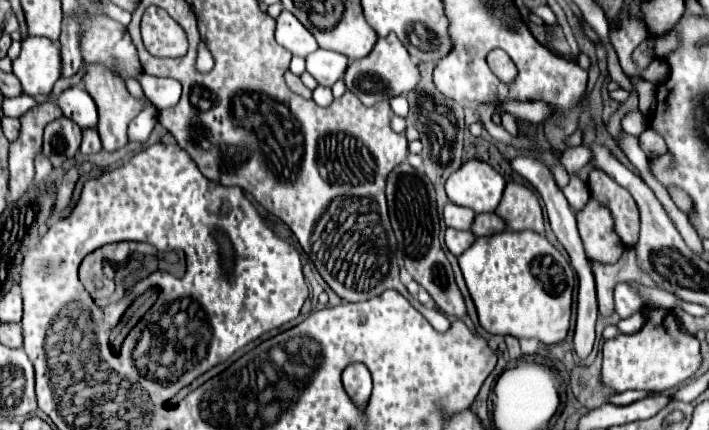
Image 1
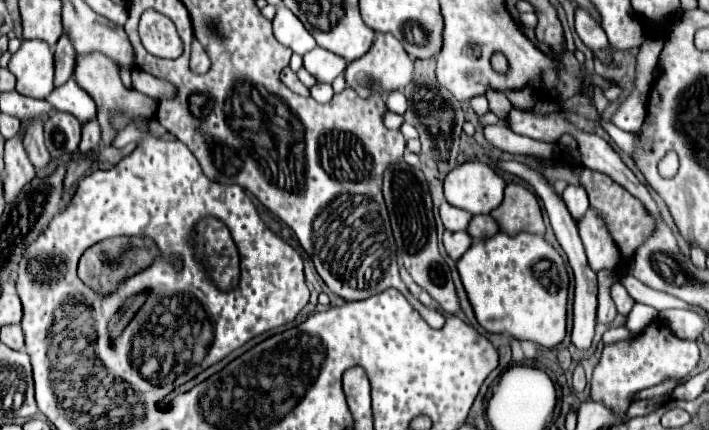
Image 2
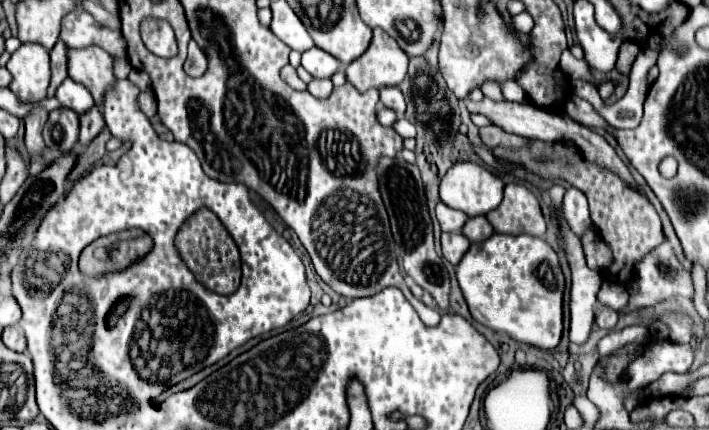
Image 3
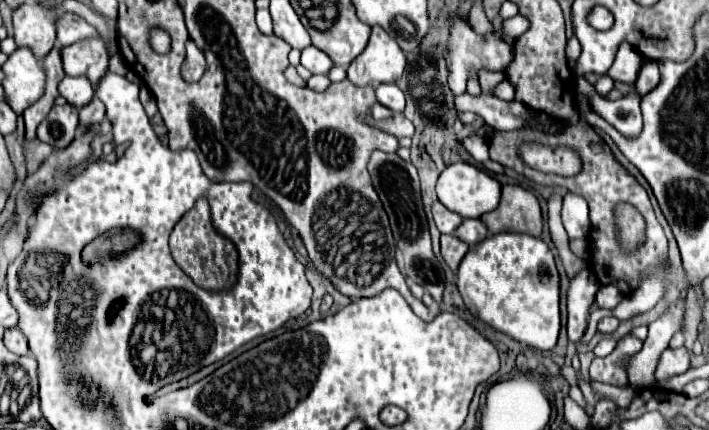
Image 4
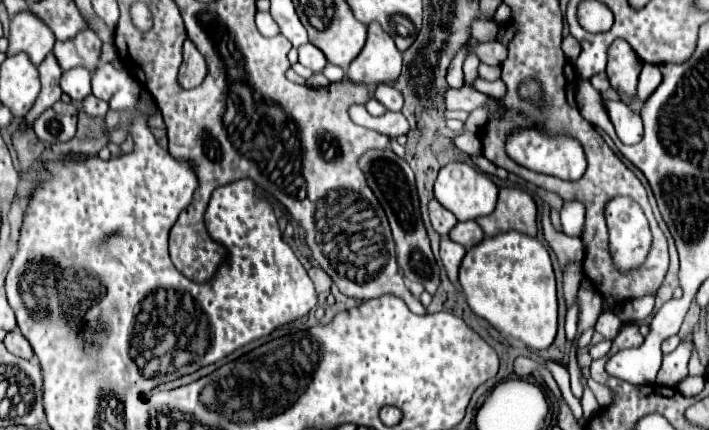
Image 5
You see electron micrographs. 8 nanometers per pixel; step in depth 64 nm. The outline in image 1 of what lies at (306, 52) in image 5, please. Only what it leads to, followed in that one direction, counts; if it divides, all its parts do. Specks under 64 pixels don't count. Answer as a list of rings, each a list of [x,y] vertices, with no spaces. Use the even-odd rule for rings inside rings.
[[[318,48],[310,56],[306,56],[306,70],[322,86],[332,86],[336,80],[344,76],[346,68],[348,68],[348,58],[344,54],[336,54],[336,52]]]

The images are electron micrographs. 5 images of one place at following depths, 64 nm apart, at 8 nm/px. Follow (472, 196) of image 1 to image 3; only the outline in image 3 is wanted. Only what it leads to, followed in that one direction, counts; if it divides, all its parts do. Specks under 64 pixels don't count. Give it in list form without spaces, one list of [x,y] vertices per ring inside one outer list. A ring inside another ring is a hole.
[[[456,162],[440,180],[440,200],[464,214],[482,216],[502,202],[502,180],[474,162]]]

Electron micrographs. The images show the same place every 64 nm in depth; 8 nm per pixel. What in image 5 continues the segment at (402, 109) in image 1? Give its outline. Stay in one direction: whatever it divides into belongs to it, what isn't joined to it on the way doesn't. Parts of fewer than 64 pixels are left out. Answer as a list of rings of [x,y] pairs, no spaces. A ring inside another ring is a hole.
[[[380,84],[380,86],[376,88],[376,92],[374,92],[374,98],[376,98],[378,102],[382,102],[388,110],[394,110],[394,112],[400,110],[402,104],[404,104],[402,94],[400,94],[396,88],[388,86],[388,84]]]

